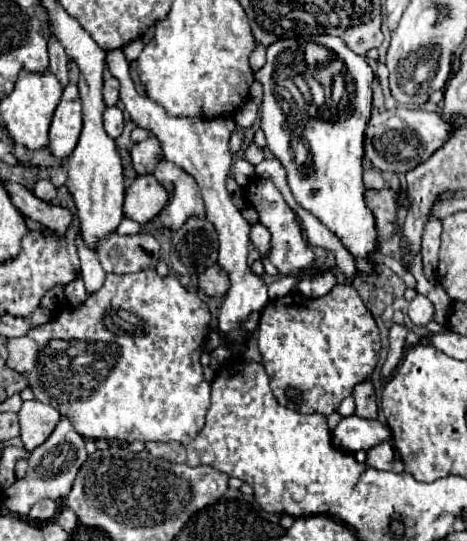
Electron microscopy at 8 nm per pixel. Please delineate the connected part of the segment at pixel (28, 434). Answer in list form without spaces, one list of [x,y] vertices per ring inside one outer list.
[[[40,400],[24,402],[18,416],[20,416],[20,438],[24,442],[24,448],[28,450],[34,450],[40,444],[44,444],[48,436],[54,432],[56,424],[60,422],[60,412]]]

